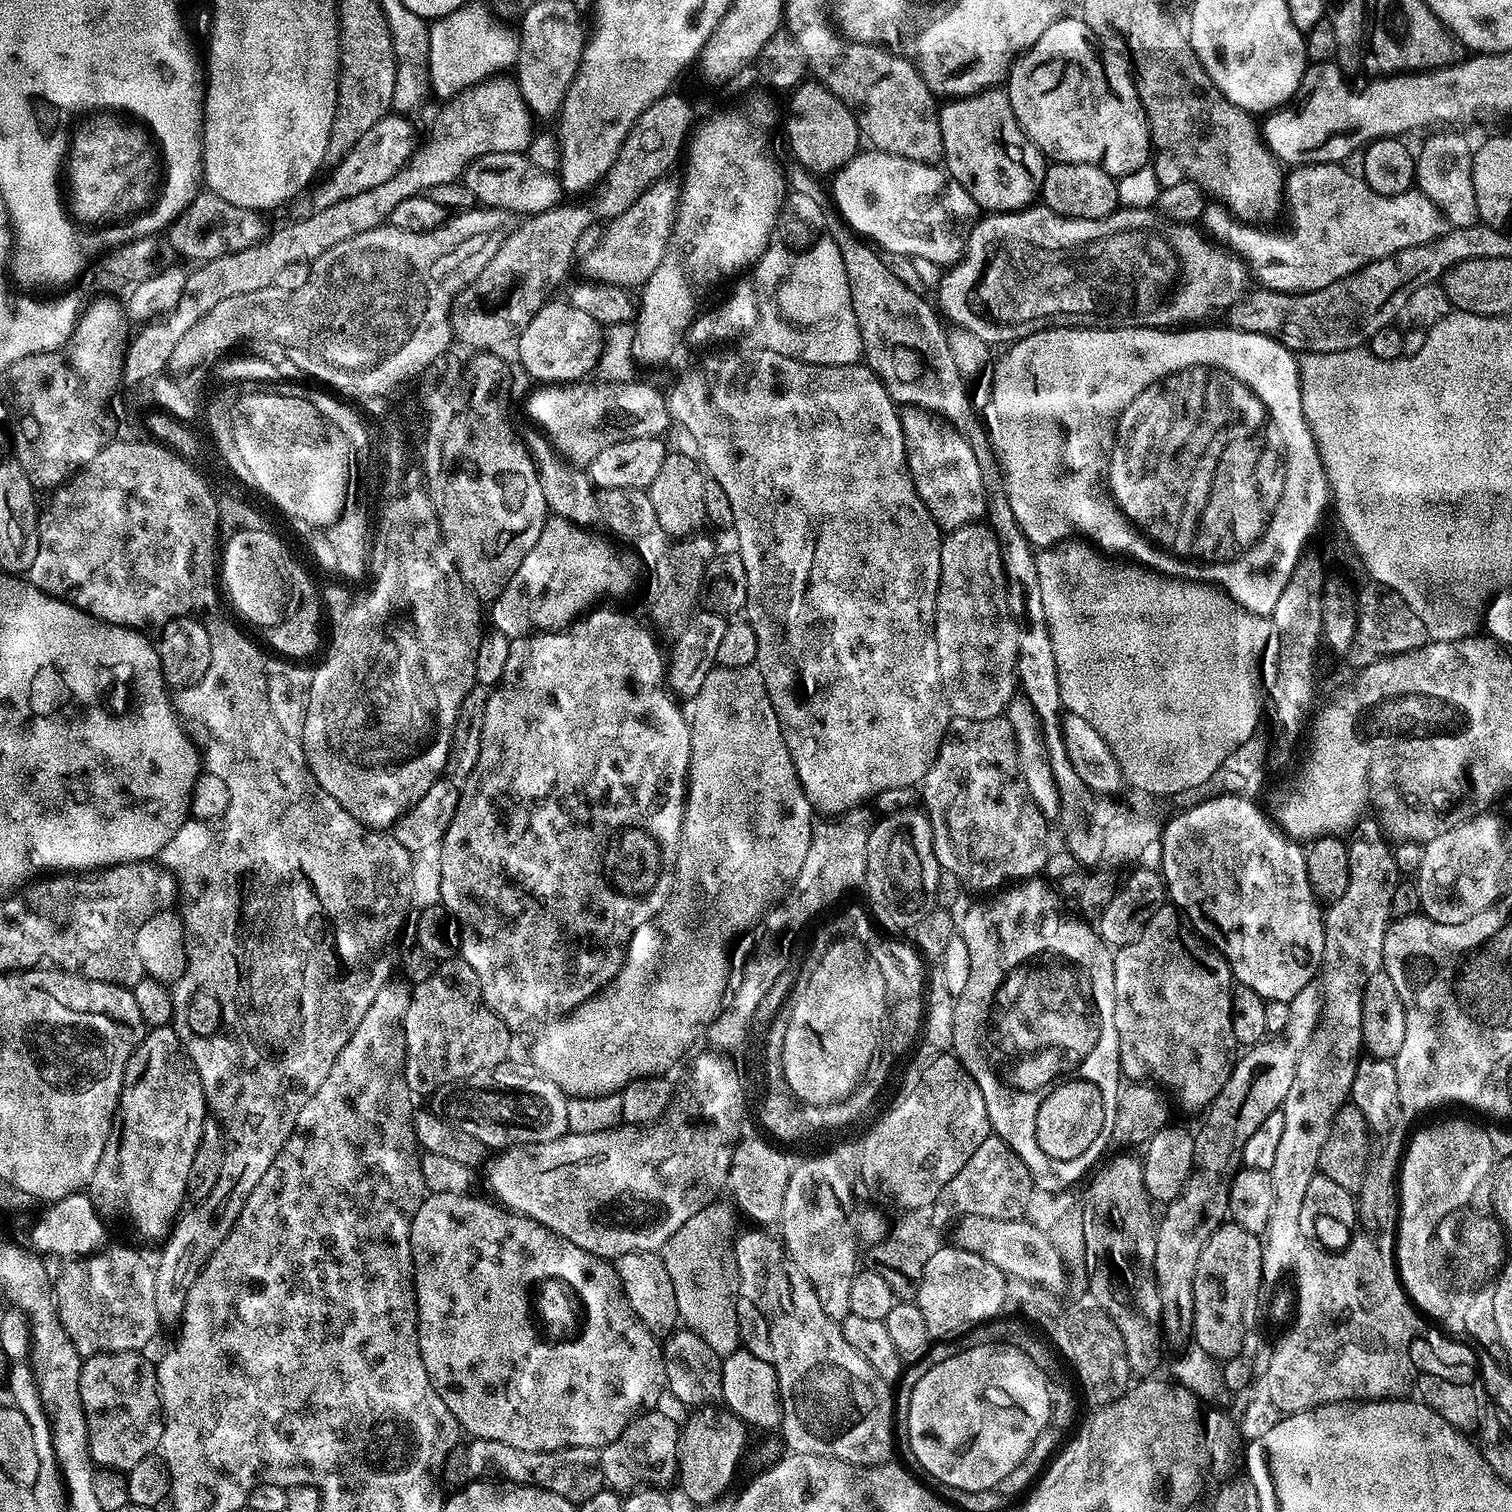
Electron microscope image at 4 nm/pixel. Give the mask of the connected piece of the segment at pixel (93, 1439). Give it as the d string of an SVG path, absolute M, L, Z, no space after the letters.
M140 1352L109 1353L102 1356L91 1356L85 1359L80 1366L80 1402L84 1411L86 1426L88 1427L88 1453L92 1455L93 1465L104 1470L115 1470L121 1474L127 1474L131 1468L138 1466L142 1458L153 1455L160 1446L160 1398L156 1390L156 1370L151 1363L143 1360Z

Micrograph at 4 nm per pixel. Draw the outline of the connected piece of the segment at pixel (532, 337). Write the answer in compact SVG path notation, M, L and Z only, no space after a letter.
M545 302L525 328L521 328L515 341L516 356L520 364L536 380L545 380L548 386L560 386L565 382L578 382L586 372L597 367L598 325L590 314L574 310L567 302Z

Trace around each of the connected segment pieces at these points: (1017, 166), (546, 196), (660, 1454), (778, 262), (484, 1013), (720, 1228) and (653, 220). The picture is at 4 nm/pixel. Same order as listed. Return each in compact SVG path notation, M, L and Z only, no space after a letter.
M1003 87L945 101L938 110L946 171L974 198L977 209L1016 212L1040 196L1046 157L1022 130Z
M499 152L486 154L464 169L463 187L469 197L485 208L500 208L513 214L535 214L557 207L562 194L557 177L550 172L540 172L529 163L524 152Z
M661 1410L641 1412L606 1447L600 1449L604 1483L613 1492L627 1494L641 1486L668 1486L677 1479L676 1450L680 1428Z
M820 238L803 250L787 246L771 248L754 264L760 315L758 332L764 335L763 347L811 364L857 363L863 357L864 347L838 246L833 240Z
M449 959L432 971L430 978L426 978L426 982L417 984L411 989L406 1014L402 1021L403 1087L409 1093L425 1092L425 1094L431 1094L450 1082L470 1078L470 1074L478 1074L491 1068L500 1068L503 1065L503 1060L508 1056L508 1036L510 1036L510 1029L497 1019L481 1000L474 970L470 970L470 966L465 960Z
M713 1202L705 1206L702 1210L698 1210L698 1214L694 1214L694 1218L690 1218L686 1222L686 1226L682 1226L675 1234L665 1242L662 1249L664 1257L664 1265L666 1266L666 1274L670 1274L670 1282L674 1282L674 1298L678 1298L678 1310L680 1311L681 1321L691 1331L698 1334L698 1338L702 1338L702 1342L706 1342L706 1346L710 1346L710 1350L714 1350L714 1354L718 1354L721 1358L728 1356L731 1352L737 1351L741 1347L740 1344L740 1320L736 1317L736 1304L738 1305L738 1296L734 1291L734 1285L737 1283L736 1270L732 1263L732 1246L734 1243L734 1231L732 1232L732 1216L726 1205L721 1202Z
M672 178L655 180L618 218L607 221L604 237L597 248L588 252L584 268L589 277L599 280L601 284L616 284L625 290L639 289L647 284L650 274L658 270L662 258L668 249L668 239L672 237L672 227L676 222L676 211L680 207L681 185L676 185Z

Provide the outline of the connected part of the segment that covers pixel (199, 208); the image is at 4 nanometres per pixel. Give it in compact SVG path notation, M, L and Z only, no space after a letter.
M200 190L168 224L168 244L178 255L185 256L188 260L196 260L192 262L222 258L226 254L246 250L264 239L266 227L264 228L260 216L261 213L257 209L234 206L234 202L226 202L226 198L218 198L218 194Z

